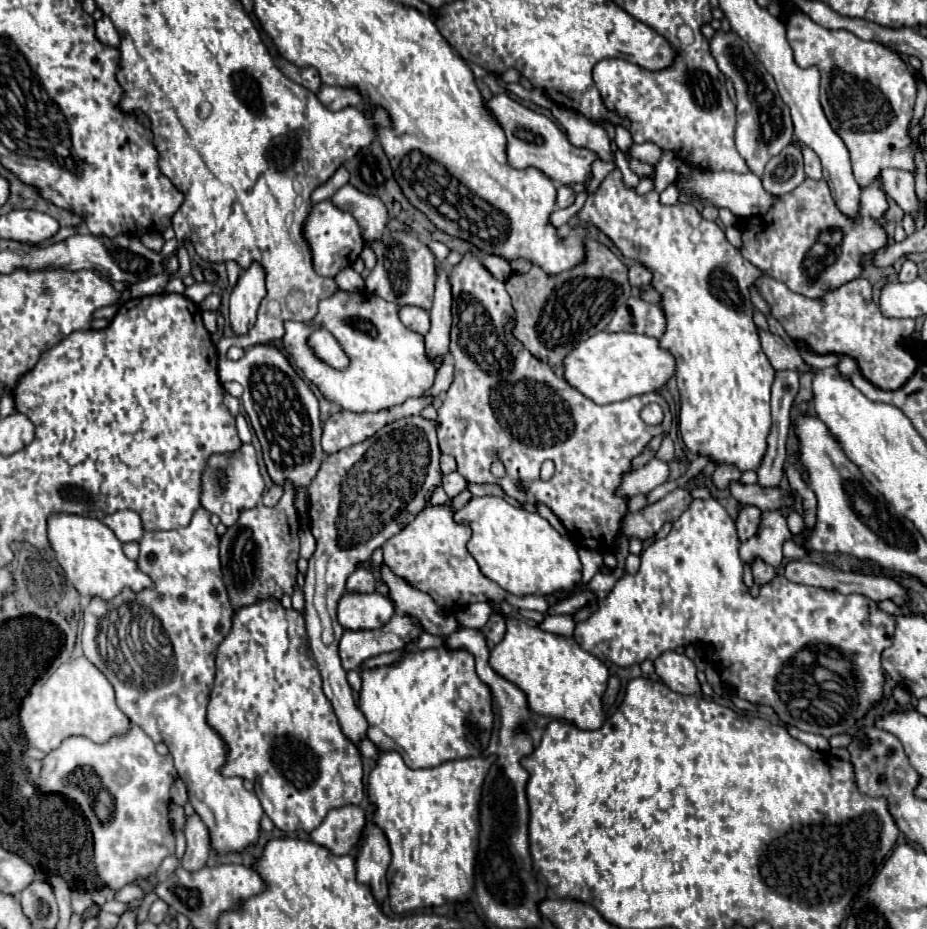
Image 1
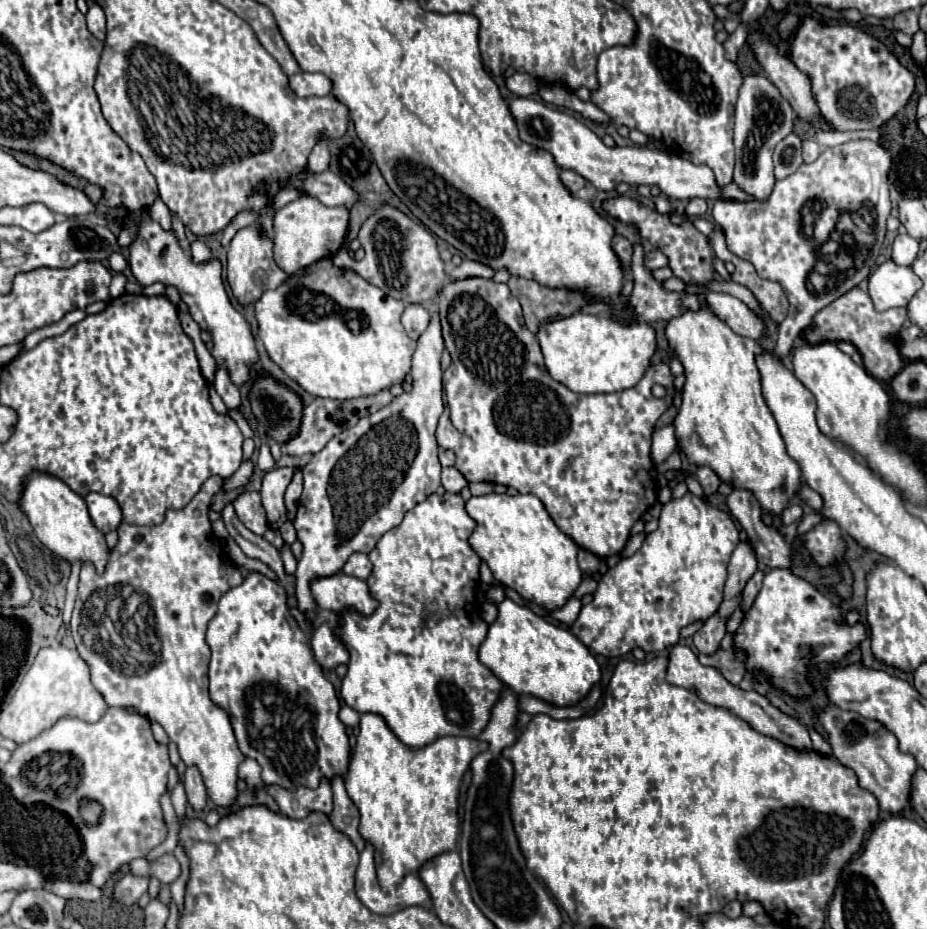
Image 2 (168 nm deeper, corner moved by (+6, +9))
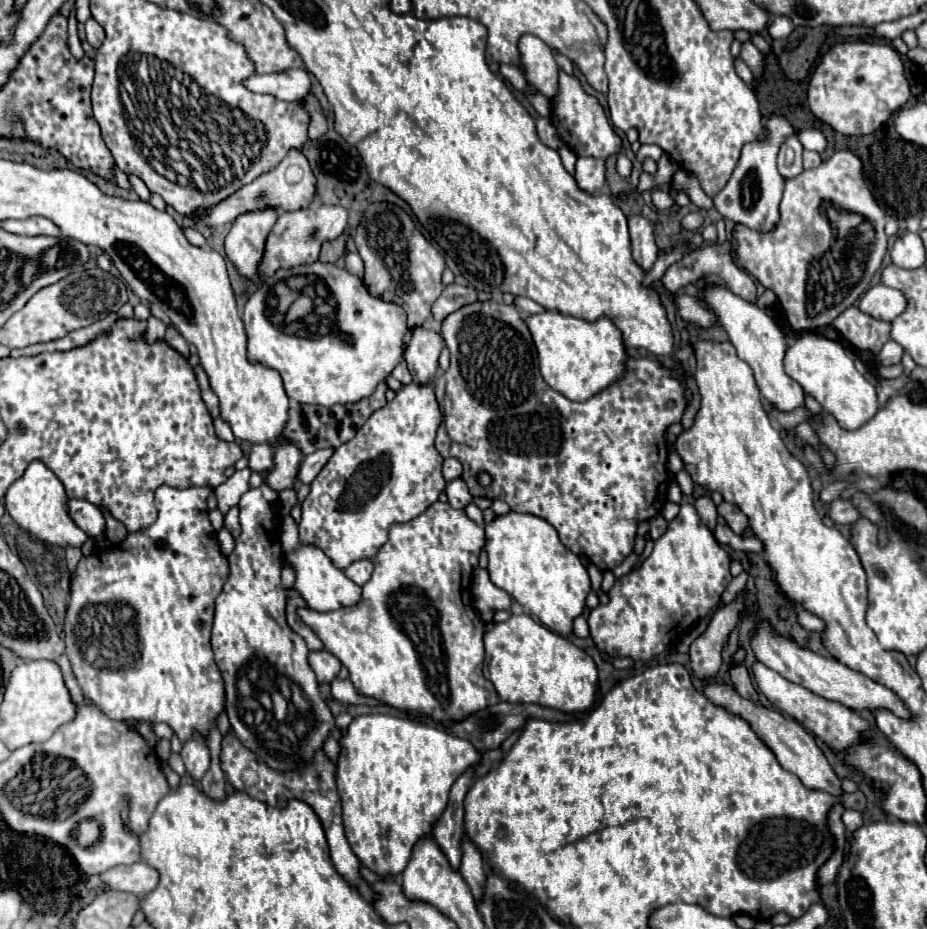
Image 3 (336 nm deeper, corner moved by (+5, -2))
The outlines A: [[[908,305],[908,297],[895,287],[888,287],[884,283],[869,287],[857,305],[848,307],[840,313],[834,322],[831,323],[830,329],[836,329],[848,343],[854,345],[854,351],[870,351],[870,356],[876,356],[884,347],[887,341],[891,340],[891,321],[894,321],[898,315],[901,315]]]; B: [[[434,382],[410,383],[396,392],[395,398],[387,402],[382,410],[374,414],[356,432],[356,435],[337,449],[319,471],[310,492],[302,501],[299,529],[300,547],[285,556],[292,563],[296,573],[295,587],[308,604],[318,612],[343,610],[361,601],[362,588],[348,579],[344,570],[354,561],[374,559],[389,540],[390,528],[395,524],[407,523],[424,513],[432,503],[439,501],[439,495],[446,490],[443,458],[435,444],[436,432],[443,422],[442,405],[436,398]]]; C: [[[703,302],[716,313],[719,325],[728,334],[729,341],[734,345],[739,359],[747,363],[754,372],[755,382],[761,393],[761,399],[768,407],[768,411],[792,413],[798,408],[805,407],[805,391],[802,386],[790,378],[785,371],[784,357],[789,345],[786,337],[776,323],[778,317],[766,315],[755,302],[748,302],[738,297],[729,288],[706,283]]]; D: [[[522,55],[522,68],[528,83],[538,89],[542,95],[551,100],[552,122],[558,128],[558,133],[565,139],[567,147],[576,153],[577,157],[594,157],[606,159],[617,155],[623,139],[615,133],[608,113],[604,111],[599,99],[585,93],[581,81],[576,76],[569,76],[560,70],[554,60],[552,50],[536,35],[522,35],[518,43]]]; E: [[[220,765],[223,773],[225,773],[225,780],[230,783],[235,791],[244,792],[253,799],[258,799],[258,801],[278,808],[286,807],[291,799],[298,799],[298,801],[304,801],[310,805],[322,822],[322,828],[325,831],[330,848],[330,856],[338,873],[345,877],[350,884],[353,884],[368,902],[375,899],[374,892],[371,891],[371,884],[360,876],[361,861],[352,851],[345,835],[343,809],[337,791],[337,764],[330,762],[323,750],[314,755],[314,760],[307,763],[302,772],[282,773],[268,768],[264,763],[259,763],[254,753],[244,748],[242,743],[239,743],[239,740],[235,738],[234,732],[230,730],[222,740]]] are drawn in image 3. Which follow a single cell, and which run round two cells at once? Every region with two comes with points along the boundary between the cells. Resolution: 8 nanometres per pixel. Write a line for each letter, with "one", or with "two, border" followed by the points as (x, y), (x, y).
A: two, border (856, 306), (875, 318), (890, 322)
B: two, border (301, 544), (315, 544), (336, 566), (343, 570)
C: one
D: two, border (560, 70), (558, 73), (557, 93), (551, 100)
E: one

